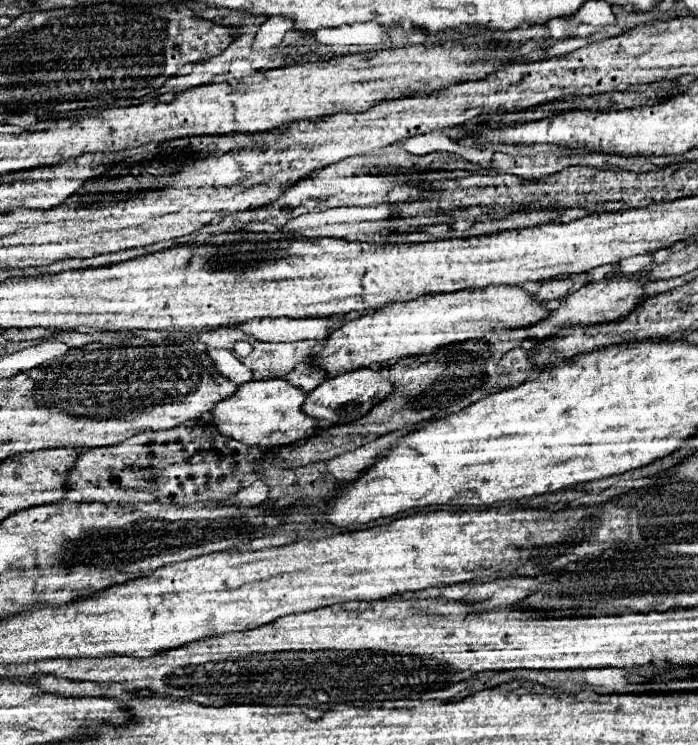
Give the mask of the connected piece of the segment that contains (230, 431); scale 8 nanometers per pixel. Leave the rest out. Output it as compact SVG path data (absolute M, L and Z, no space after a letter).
M281 378L251 380L241 384L235 390L235 394L223 398L213 406L211 422L223 436L229 436L249 446L261 446L261 448L285 446L303 438L311 438L313 432L317 430L315 420L301 412L303 400L305 400L303 390L291 386Z

